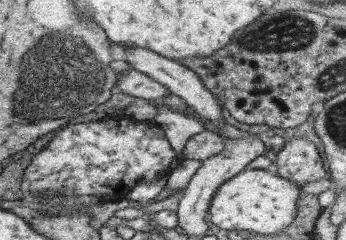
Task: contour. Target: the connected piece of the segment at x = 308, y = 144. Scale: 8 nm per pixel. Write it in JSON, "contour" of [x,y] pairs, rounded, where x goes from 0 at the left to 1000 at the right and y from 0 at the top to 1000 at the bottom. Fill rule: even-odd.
{"contour":[[[853,563],[801,621],[798,683],[786,708],[809,742],[867,779],[948,725],[925,613],[913,613],[913,596],[876,567]]]}

